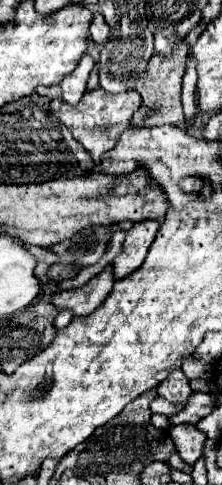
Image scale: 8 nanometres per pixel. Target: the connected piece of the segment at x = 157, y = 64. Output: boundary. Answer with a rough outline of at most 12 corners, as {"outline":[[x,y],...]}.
{"outline":[[189,46],[153,56],[135,90],[141,108],[131,126],[185,120],[181,78]]}

